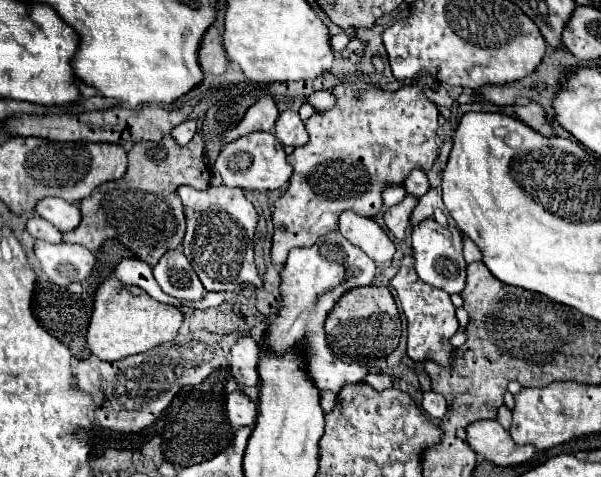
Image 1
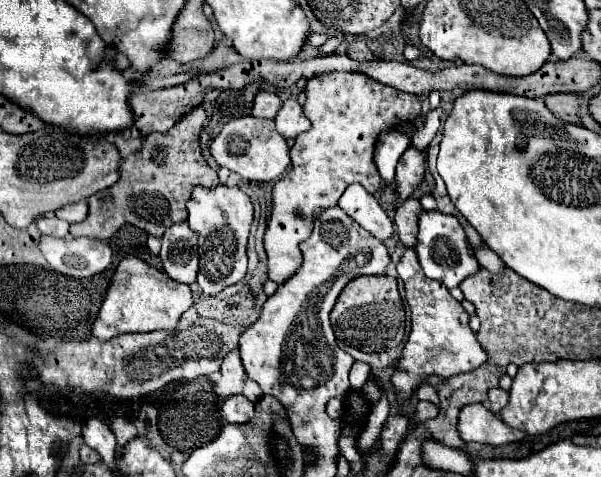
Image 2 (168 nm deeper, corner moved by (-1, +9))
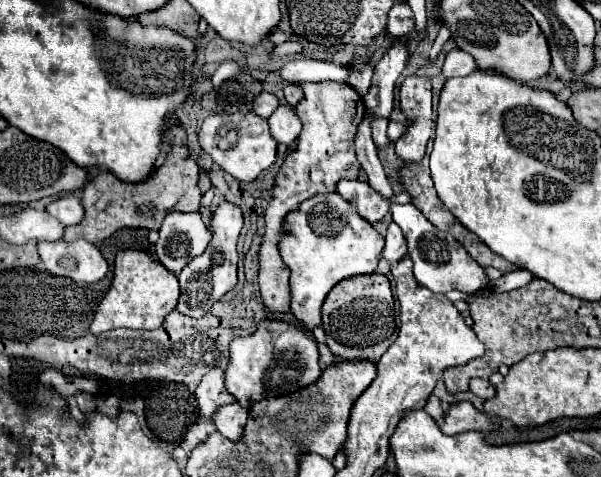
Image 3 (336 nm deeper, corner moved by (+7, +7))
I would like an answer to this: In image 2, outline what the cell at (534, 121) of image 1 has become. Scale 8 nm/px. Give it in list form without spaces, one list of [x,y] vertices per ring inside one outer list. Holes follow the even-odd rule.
[[[556,93],[556,95],[546,95],[544,101],[550,111],[560,115],[560,119],[574,123],[580,119],[580,115],[578,115],[580,97],[582,95],[578,95],[578,93]]]

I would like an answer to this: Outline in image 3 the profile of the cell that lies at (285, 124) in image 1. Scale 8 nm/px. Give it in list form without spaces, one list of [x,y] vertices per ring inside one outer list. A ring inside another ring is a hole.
[[[280,105],[268,117],[268,125],[270,125],[272,137],[284,145],[292,145],[302,131],[302,121],[298,119],[298,115],[294,113],[294,107],[290,105]]]

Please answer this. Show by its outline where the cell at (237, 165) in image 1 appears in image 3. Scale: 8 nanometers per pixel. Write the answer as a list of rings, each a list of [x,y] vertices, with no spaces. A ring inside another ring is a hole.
[[[234,113],[234,115],[210,115],[204,119],[198,133],[200,147],[238,181],[254,181],[262,171],[276,163],[276,139],[268,131],[266,119],[256,113]]]

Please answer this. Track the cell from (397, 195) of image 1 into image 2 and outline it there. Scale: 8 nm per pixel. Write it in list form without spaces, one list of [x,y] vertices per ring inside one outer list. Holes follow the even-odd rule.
[[[390,129],[384,131],[380,135],[380,139],[376,141],[376,151],[374,151],[374,163],[384,179],[384,183],[392,183],[394,181],[394,171],[396,171],[396,163],[400,159],[400,155],[406,151],[410,143],[410,137],[400,133],[398,129]]]

